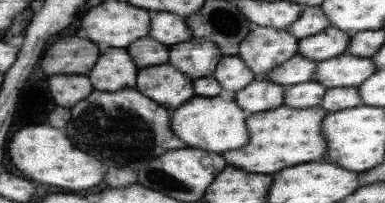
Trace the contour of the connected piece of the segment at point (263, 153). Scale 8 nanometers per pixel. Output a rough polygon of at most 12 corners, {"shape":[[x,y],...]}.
{"shape":[[326,111],[248,117],[252,141],[222,153],[248,173],[320,161]]}

